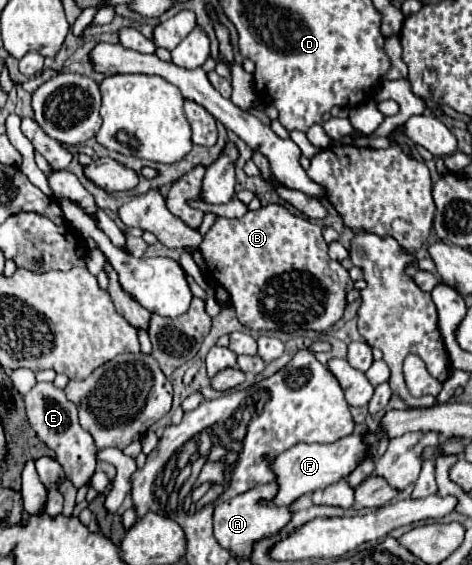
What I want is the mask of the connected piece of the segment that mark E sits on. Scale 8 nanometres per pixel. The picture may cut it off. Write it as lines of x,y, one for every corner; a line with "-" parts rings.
37,382
25,394
25,408
27,408
29,424
33,426
37,436
41,436
41,440
45,440
45,444
55,452
57,460
61,462
61,466
65,470
65,476
77,486
87,484
95,472
99,448
95,446
93,436
79,426
75,404
69,402
65,398
65,392
55,388
51,382

